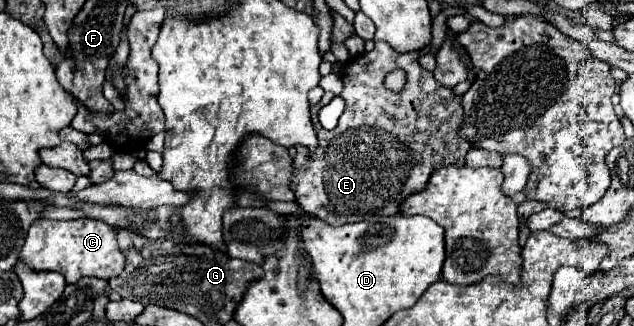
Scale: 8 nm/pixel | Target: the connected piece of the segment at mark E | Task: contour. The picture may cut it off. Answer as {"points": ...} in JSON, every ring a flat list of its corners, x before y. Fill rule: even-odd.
{"points":[[375,42,375,48,371,52,363,52,359,56,351,56,343,68,341,68,341,80,343,80,343,92,339,94,345,100,345,112,339,118,339,124,335,130,325,130,319,120,317,112,333,100,335,94,325,94,319,104,311,106,311,122,317,130,319,146,309,152,307,148,297,148,295,154,295,176,291,180,291,188,295,192,295,198,299,206,321,220,325,220,331,226,343,226,347,222,361,222,369,216,391,216,399,212,401,202,421,192,429,176,447,164,465,164,465,156,471,148,469,140,465,140,459,134,459,128,463,124,463,108,461,108,461,96,453,90,437,84,433,78,433,72,423,70,417,62,419,50,397,54,389,44],[401,68,407,74,407,82,401,92,387,90,383,80,389,72]]}

